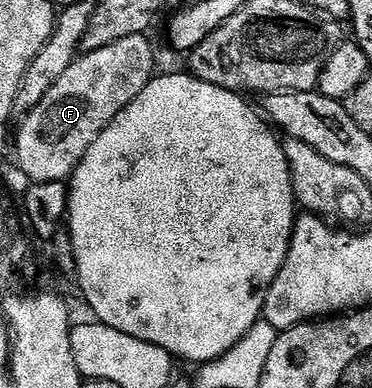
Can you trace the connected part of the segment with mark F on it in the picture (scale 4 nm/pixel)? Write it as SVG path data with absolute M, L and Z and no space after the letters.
M147 34L122 37L114 41L114 45L106 45L106 49L83 52L63 77L54 81L54 89L34 105L30 114L19 120L16 163L28 181L71 180L82 157L86 157L86 149L98 141L98 133L102 133L154 78L156 55L148 38Z

